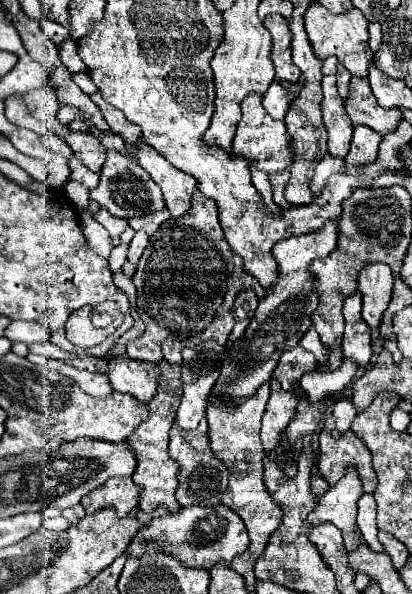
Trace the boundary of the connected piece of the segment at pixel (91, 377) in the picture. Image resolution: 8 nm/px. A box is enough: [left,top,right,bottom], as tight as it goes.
[73,370,113,396]

